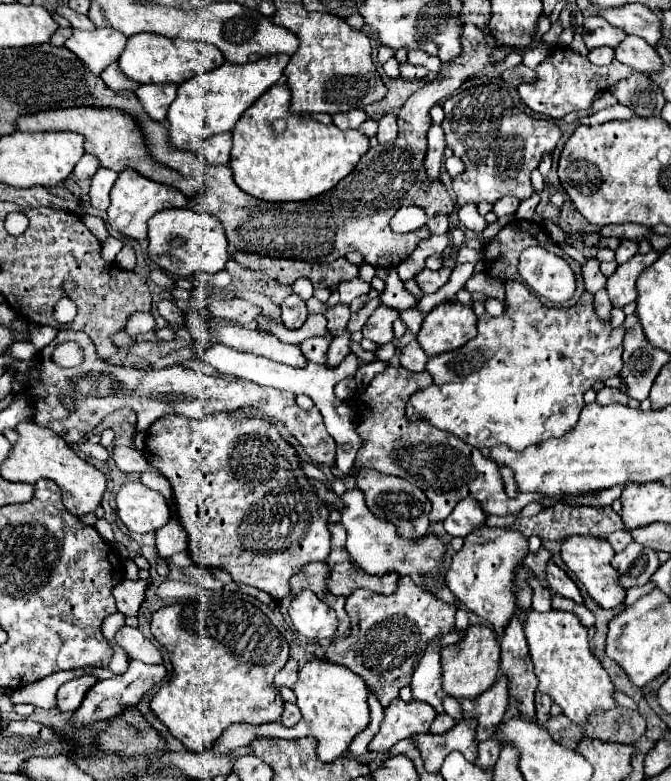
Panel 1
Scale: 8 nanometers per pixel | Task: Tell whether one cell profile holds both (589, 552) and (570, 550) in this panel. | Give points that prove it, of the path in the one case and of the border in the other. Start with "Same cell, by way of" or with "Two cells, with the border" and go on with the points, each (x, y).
Same cell, by way of (580, 550)

